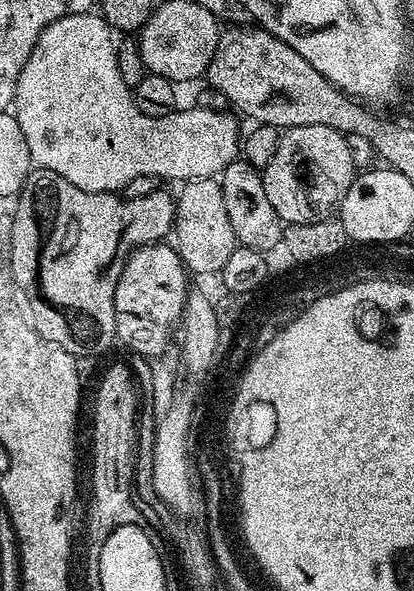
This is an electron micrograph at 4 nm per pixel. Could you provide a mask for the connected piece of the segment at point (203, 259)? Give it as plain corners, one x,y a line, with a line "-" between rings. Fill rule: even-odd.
201,177
185,182
179,189
182,190
176,193
172,244
191,274
221,274
224,263
228,263
232,251
239,246
232,222
228,220
228,211
224,208
222,182
212,177

